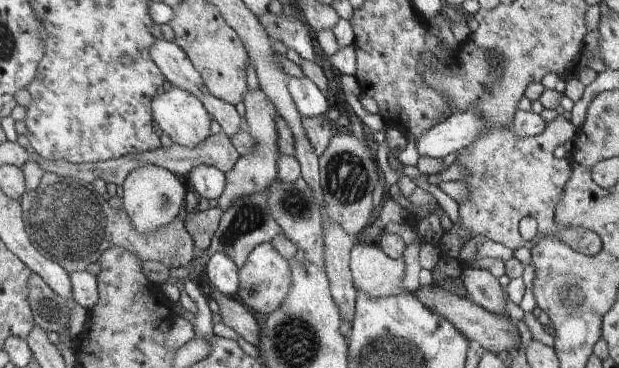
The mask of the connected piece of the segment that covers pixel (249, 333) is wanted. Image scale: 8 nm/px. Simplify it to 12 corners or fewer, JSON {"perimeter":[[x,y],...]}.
{"perimeter":[[213,290],[222,322],[257,347],[262,327],[237,297]]}

